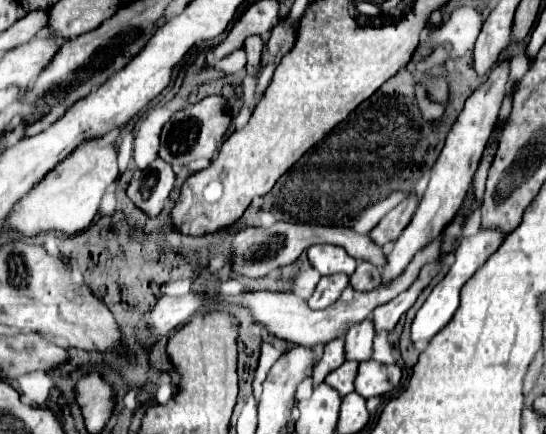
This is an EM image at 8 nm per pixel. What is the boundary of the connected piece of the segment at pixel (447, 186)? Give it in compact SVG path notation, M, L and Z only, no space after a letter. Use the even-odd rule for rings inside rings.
M500 62L498 66L494 66L494 70L490 72L488 80L466 100L464 110L460 112L456 124L452 126L444 150L438 158L438 162L432 168L432 176L430 176L430 184L420 200L420 206L416 208L410 224L404 228L404 232L400 234L400 238L392 244L392 250L386 254L386 264L380 268L380 278L382 278L382 286L390 284L394 278L398 278L408 264L414 260L416 252L420 252L422 248L426 248L432 240L436 240L440 236L440 232L444 230L446 224L452 222L452 218L456 216L456 210L460 208L466 190L474 178L474 172L478 168L478 162L482 158L482 152L486 148L486 142L494 130L494 124L498 122L498 112L500 112L500 102L506 94L508 88L508 76L510 76L510 62Z

